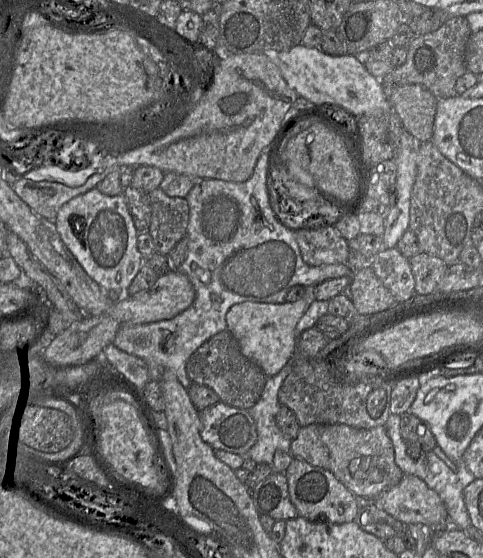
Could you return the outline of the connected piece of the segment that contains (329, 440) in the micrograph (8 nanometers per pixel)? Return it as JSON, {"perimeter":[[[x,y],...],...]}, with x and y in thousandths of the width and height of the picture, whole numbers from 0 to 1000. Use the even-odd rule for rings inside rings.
{"perimeter":[[[646,760],[621,765],[615,783],[602,790],[600,814],[687,846],[735,889],[770,898],[822,869],[839,851],[818,830],[816,799],[797,763],[739,769],[712,760]]]}

